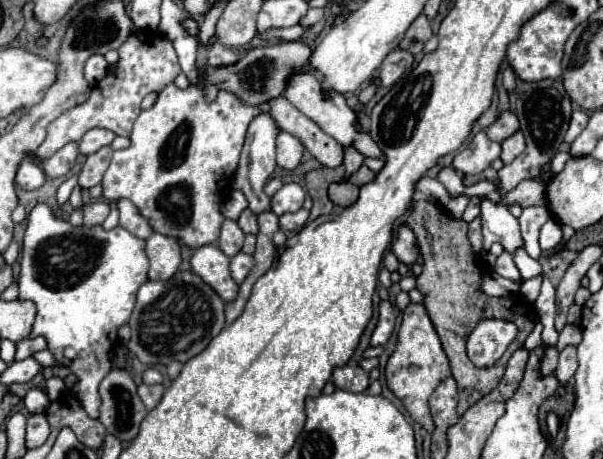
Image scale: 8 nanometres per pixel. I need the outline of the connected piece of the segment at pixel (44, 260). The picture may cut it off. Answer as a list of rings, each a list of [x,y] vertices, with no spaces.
[[[44,203],[36,205],[28,213],[28,227],[24,235],[24,249],[22,249],[22,271],[18,275],[18,289],[20,299],[30,299],[38,307],[38,315],[32,327],[32,335],[44,335],[48,339],[48,349],[54,353],[56,361],[64,363],[62,369],[50,367],[42,369],[44,377],[66,377],[68,373],[78,375],[78,383],[74,387],[74,393],[82,401],[86,413],[92,419],[98,419],[98,385],[112,369],[108,351],[118,343],[118,327],[128,323],[130,313],[134,309],[136,291],[138,287],[148,279],[148,257],[144,253],[144,241],[128,233],[124,227],[116,227],[112,231],[104,231],[100,225],[96,227],[72,227],[68,221],[56,219],[52,215],[52,209]]]

